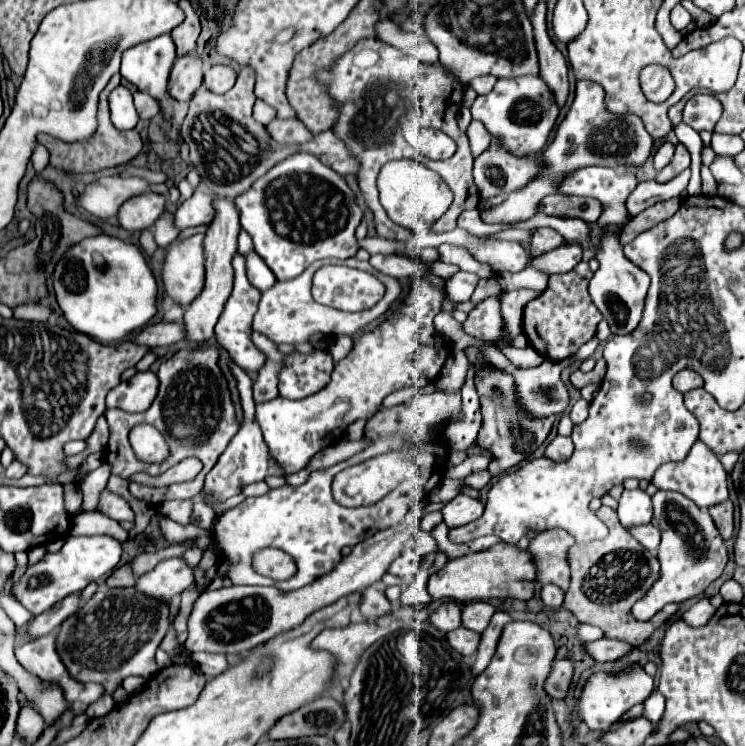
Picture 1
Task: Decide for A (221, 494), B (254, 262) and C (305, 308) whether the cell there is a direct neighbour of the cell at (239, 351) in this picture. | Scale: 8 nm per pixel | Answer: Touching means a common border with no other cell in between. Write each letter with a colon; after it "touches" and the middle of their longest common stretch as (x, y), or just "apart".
A: touches (239, 366)
B: touches (247, 277)
C: touches (256, 311)

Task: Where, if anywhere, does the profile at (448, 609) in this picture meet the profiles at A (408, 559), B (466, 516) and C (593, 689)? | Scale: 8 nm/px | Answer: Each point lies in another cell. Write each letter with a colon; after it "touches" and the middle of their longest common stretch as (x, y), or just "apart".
A: apart
B: apart
C: apart

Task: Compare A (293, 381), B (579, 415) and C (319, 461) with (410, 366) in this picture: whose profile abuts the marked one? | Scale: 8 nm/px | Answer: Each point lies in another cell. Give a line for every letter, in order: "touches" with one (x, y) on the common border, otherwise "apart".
A: touches (313, 393)
B: apart
C: touches (322, 450)

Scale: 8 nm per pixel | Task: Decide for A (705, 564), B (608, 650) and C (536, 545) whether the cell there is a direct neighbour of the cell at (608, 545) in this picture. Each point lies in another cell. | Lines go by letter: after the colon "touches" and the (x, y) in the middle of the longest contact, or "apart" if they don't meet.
A: touches (648, 592)
B: touches (621, 640)
C: touches (570, 568)

